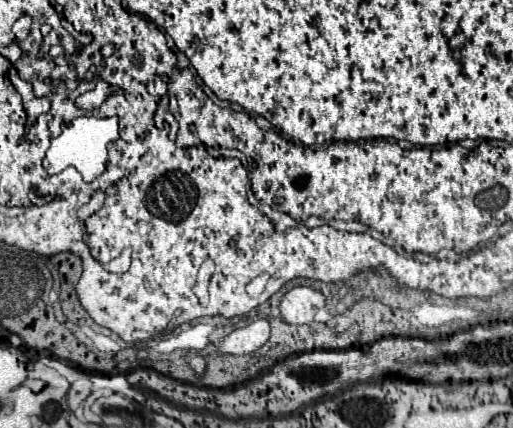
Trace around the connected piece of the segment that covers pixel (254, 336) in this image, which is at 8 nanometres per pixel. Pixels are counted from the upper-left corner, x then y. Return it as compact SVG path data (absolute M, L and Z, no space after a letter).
M256 319L254 323L250 323L246 327L240 327L234 333L230 333L216 347L216 353L220 353L220 355L252 353L268 341L268 335L270 335L270 323L266 319Z

